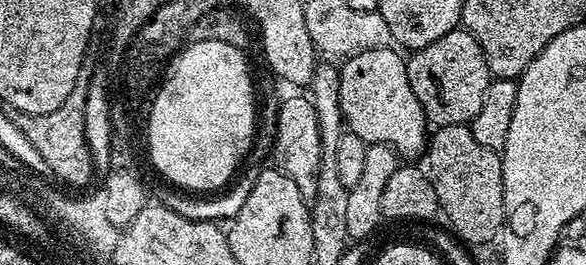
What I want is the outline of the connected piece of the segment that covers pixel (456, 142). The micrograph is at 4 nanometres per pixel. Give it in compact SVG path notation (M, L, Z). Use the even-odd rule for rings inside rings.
M469 125L440 126L429 135L420 158L420 168L436 192L439 211L450 221L449 229L467 247L482 246L497 239L506 225L504 172L499 151L484 148L472 136Z

